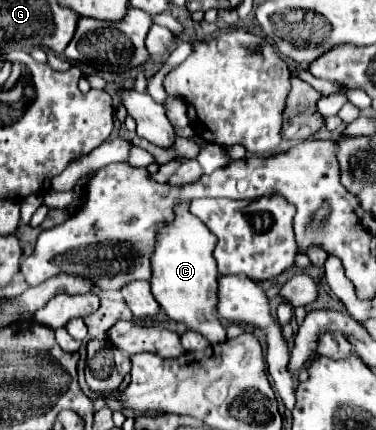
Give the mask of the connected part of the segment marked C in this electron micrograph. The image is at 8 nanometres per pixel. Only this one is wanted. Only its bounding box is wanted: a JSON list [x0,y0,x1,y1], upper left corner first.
[152,204,226,344]

